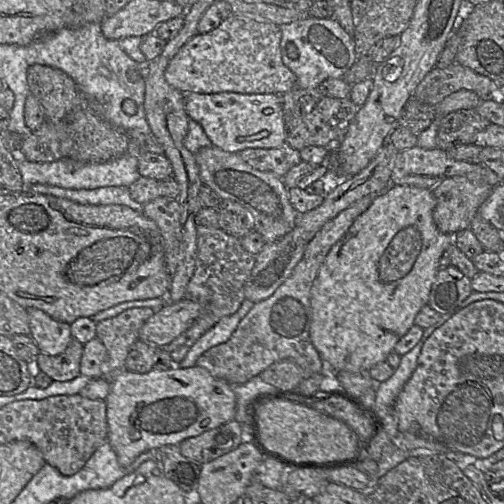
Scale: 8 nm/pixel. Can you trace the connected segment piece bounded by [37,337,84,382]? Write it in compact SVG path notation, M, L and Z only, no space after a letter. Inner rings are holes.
M72 337L66 350L57 356L40 353L37 358L39 369L53 381L66 382L75 379L80 373L84 345Z

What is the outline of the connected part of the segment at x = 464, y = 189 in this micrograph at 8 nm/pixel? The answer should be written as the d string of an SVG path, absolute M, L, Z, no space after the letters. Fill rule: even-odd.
M453 176L444 179L431 190L436 198L433 211L436 226L441 232L454 235L469 228L493 187L485 182L474 182L465 176Z

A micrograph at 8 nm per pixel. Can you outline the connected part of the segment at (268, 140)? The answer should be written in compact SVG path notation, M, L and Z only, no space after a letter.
M187 93L184 96L184 105L188 117L203 128L212 144L226 152L238 153L248 148L271 149L286 144L281 95Z

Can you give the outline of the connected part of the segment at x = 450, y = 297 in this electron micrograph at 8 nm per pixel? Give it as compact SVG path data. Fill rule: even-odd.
M439 268L431 287L428 305L439 314L454 313L472 292L470 279L457 268Z

